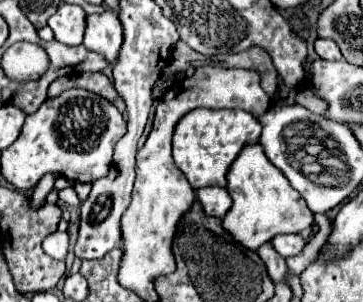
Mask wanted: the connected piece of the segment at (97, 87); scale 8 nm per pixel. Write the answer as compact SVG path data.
M89 72L89 74L73 74L73 76L63 76L57 78L55 82L51 82L49 86L49 98L57 98L61 92L69 90L69 88L85 88L93 94L103 96L105 100L109 100L111 104L115 104L119 108L119 112L125 110L123 100L119 98L119 94L115 92L113 84L109 82L109 78L101 72Z

